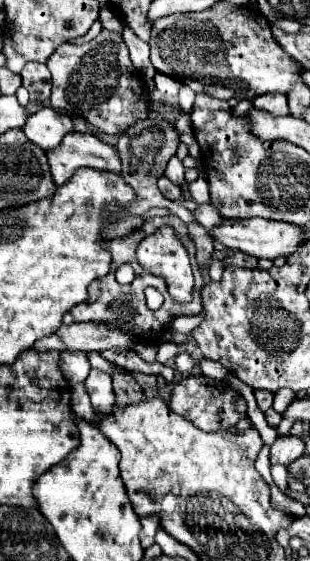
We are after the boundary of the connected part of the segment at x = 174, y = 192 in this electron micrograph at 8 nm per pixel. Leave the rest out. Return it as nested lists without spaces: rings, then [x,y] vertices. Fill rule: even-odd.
[[[166,178],[158,180],[158,188],[160,188],[160,192],[162,192],[168,200],[180,200],[180,198],[182,198],[182,188],[180,188],[178,184],[172,184],[172,182],[166,180]]]

